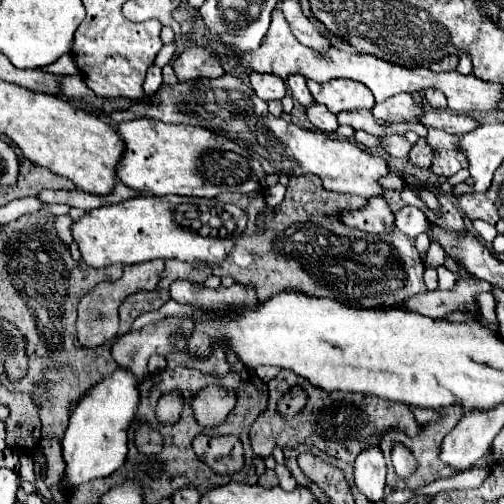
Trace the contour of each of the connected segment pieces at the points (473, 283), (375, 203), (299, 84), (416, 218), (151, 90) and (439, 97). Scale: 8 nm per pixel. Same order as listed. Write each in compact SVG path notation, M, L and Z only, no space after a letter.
M458 277L453 290L426 291L405 300L405 304L395 306L395 308L407 310L407 312L417 312L417 314L429 316L429 318L443 318L445 314L455 312L455 310L475 310L473 296L477 296L479 292L491 292L491 290L491 284L484 280Z
M373 198L369 200L365 210L345 212L341 220L345 220L345 224L349 224L351 228L357 228L369 234L385 234L393 230L393 212L385 202L385 198Z
M291 74L287 78L287 84L293 92L293 96L303 104L303 106L309 106L313 104L313 96L309 96L309 90L307 90L307 78L303 74Z
M403 206L403 208L395 214L395 226L397 226L403 234L407 234L407 236L411 236L411 238L415 238L415 236L419 236L419 234L423 234L423 232L429 232L429 228L431 228L431 224L427 222L425 214L423 214L421 210L413 208L413 206Z
M151 66L149 72L147 72L147 78L145 78L145 84L143 84L145 96L155 96L155 94L159 92L161 84L163 84L163 80L161 80L161 70L159 70L157 66Z
M427 88L425 100L437 110L445 110L445 94L441 94L437 88Z

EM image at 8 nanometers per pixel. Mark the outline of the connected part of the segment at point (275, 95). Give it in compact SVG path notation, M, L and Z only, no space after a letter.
M251 74L251 88L261 100L281 100L285 96L285 82L279 76L265 76L265 74Z

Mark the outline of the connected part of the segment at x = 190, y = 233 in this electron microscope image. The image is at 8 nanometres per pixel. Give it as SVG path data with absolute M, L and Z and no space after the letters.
M145 194L121 204L85 212L71 224L71 234L79 246L83 262L91 268L105 268L113 264L129 266L155 258L219 264L231 252L245 226L247 214L235 204L223 204L213 198L197 200L177 194Z

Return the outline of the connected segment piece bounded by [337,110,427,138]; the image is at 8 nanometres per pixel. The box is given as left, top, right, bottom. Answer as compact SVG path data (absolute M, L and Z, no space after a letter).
M353 110L353 112L339 112L337 114L339 124L347 124L353 130L365 130L367 134L375 134L375 136L385 136L385 134L393 134L393 132L407 132L407 130L415 130L419 136L427 136L427 128L423 124L379 124L371 110Z

